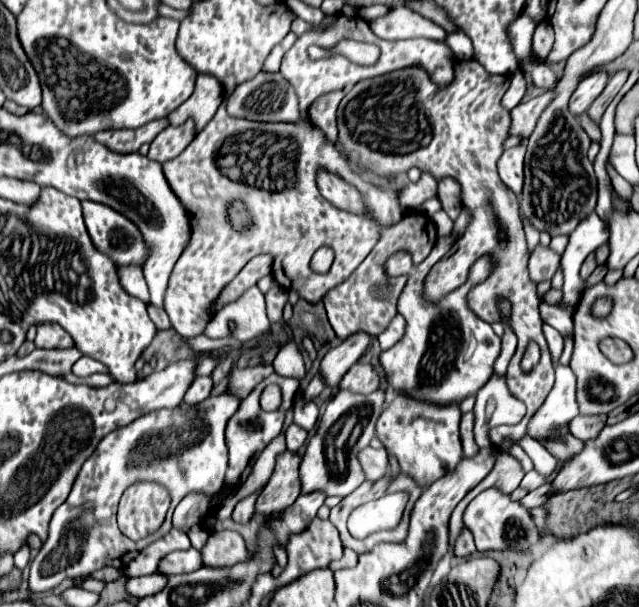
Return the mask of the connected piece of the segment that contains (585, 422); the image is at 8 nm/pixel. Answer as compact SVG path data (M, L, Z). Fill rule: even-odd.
M576 416L570 422L570 430L580 440L592 440L598 436L600 428L604 428L608 416Z

